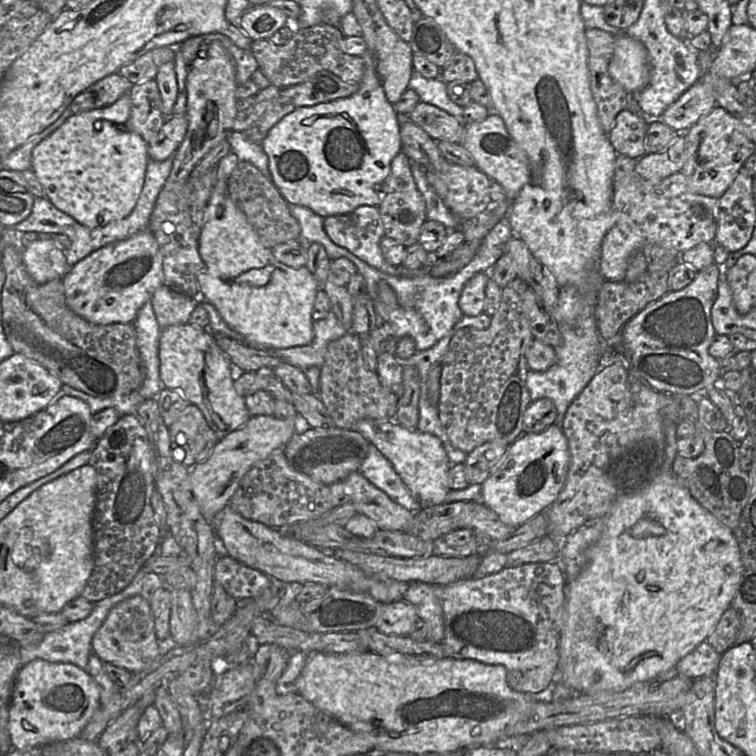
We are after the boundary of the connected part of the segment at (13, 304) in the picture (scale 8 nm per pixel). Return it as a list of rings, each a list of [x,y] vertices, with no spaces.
[[[9,245],[2,252],[1,264],[5,272],[2,289],[2,324],[7,341],[15,353],[38,363],[70,387],[97,398],[130,394],[145,379],[145,368],[136,347],[136,331],[129,324],[93,324],[75,314],[67,305],[62,279],[44,284],[36,283],[28,273],[22,254],[25,247]]]

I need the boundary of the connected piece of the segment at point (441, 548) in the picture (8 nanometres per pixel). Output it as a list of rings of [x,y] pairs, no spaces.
[[[468,528],[453,530],[435,539],[431,553],[442,557],[466,557],[476,553],[476,533]]]

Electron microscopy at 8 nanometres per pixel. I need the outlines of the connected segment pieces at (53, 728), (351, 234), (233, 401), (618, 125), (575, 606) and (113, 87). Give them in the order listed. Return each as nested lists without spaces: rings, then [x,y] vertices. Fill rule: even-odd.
[[[35,659],[17,674],[9,710],[8,734],[16,750],[78,737],[99,708],[99,689],[85,669],[71,663]]]
[[[359,206],[353,212],[343,215],[333,215],[324,218],[324,230],[334,244],[345,248],[354,256],[364,261],[377,270],[393,276],[415,276],[428,273],[426,265],[418,270],[409,270],[402,265],[389,264],[380,250],[380,240],[384,236],[384,230],[378,208],[375,206]]]
[[[189,323],[168,326],[161,330],[159,342],[160,378],[165,389],[179,391],[196,405],[218,441],[243,426],[252,416],[245,398],[234,388],[232,362],[217,345],[213,333]]]
[[[629,109],[620,111],[608,134],[616,153],[636,160],[647,154],[648,125],[642,114],[633,113]]]
[[[664,469],[639,490],[620,495],[609,514],[603,518],[601,536],[587,552],[585,569],[576,580],[566,584],[566,608],[560,641],[560,660],[553,685],[562,683],[587,695],[601,691],[619,692],[637,683],[650,682],[670,675],[675,672],[678,661],[706,641],[715,629],[736,595],[742,572],[740,550],[732,530],[703,508],[679,483],[672,470]]]
[[[118,73],[111,74],[95,82],[78,94],[68,109],[72,115],[108,107],[129,93],[133,84]]]

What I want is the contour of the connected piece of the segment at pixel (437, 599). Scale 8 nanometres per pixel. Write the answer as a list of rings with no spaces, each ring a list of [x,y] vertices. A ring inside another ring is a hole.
[[[408,582],[403,599],[412,604],[428,627],[427,639],[442,642],[444,636],[444,614],[441,603],[441,585],[425,582]]]

